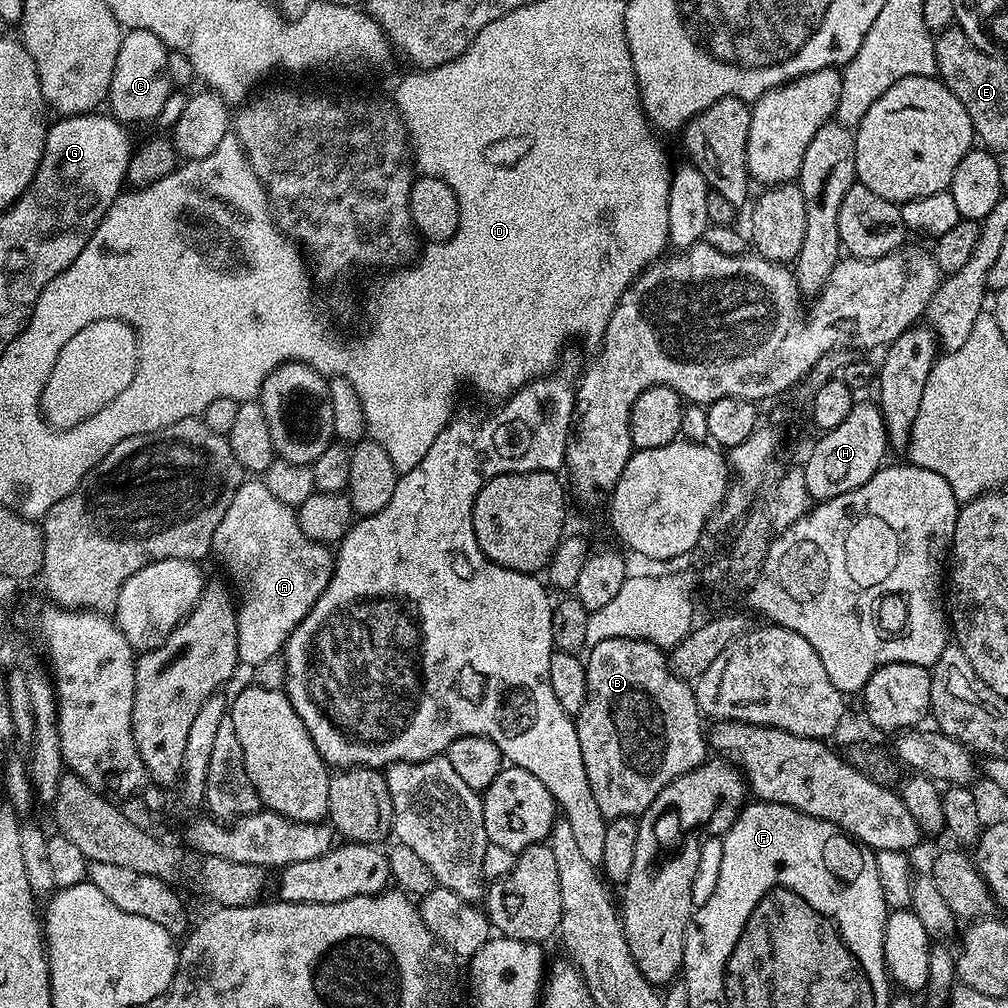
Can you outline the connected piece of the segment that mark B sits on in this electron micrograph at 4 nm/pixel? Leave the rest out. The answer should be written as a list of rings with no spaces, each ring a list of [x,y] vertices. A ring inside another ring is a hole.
[[[606,638],[602,642],[591,645],[586,652],[586,663],[584,666],[586,670],[586,702],[582,702],[582,710],[575,716],[576,733],[578,734],[578,746],[582,746],[582,762],[586,766],[586,778],[590,782],[590,790],[594,790],[594,798],[598,801],[598,810],[602,810],[602,814],[608,820],[617,820],[619,816],[631,816],[639,818],[644,815],[644,812],[654,802],[654,798],[658,798],[658,794],[662,794],[662,790],[666,786],[670,786],[670,782],[674,782],[674,778],[678,778],[682,774],[686,774],[690,770],[694,770],[699,764],[703,764],[710,756],[710,745],[706,739],[705,729],[700,729],[700,720],[702,721],[702,713],[696,704],[696,693],[693,685],[687,680],[680,680],[672,673],[672,669],[668,666],[668,658],[665,649],[659,648],[656,644],[651,644],[645,640],[635,640],[634,638]]]

